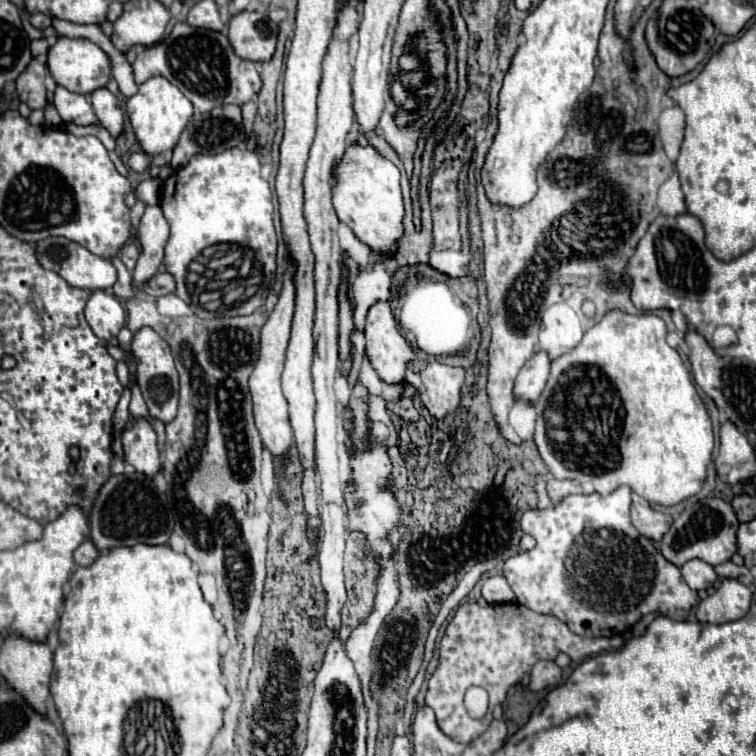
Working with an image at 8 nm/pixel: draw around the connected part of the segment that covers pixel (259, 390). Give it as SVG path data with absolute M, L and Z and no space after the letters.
M288 263L288 273L284 275L284 287L280 293L280 301L276 303L272 315L268 317L268 321L262 327L262 335L260 335L260 357L258 363L250 375L250 393L254 399L254 417L256 417L256 427L262 435L264 445L270 449L270 453L274 457L286 455L290 443L292 443L292 427L288 421L288 403L282 395L282 387L280 387L280 375L284 369L284 353L288 347L288 339L290 339L290 323L294 317L294 267L292 263Z

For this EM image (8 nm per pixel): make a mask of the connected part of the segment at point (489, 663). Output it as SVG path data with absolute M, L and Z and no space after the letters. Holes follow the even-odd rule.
M476 601L462 603L440 641L440 663L428 681L426 705L434 709L444 735L458 743L470 743L488 729L492 709L506 699L508 687L518 683L536 661L556 659L558 653L566 653L572 661L580 663L590 655L618 649L622 643L622 637L580 637L570 633L566 623L554 615L536 613L520 603L494 603L486 607L480 607ZM472 685L484 687L490 695L490 709L482 719L470 719L464 707L464 693Z

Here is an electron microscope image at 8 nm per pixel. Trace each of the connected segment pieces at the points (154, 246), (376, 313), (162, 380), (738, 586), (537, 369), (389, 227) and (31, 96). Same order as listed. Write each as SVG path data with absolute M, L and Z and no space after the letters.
M146 205L134 241L136 247L140 247L140 259L134 269L134 287L140 287L158 271L164 259L166 241L168 241L168 223L164 219L162 207Z
M378 301L378 303L374 303L370 307L368 319L366 319L366 327L364 327L364 335L366 335L366 355L368 355L370 365L378 373L378 377L382 381L390 383L390 385L402 383L406 365L416 357L416 353L412 351L408 341L400 335L396 319L394 319L394 315L390 311L390 305L386 301Z
M142 327L138 333L134 333L132 353L136 357L138 387L140 387L142 397L150 409L150 415L164 423L172 421L176 417L176 407L178 407L178 373L176 373L168 343L154 329Z
M724 579L712 597L700 601L696 615L700 621L706 619L708 623L736 621L748 613L750 601L752 601L750 587L734 579Z
M538 351L536 357L528 359L514 383L514 399L534 403L544 391L550 373L550 359L544 351Z
M350 143L342 155L342 161L334 169L336 187L332 189L332 203L338 219L346 223L354 235L370 249L380 253L394 253L396 243L402 237L404 203L400 193L400 171L388 159L384 159L372 145Z
M32 59L26 71L16 79L16 93L22 103L26 103L30 109L44 109L46 107L46 87L44 87L46 67Z

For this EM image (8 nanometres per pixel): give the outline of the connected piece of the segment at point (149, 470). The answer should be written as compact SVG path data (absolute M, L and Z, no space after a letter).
M136 419L130 429L122 433L124 461L148 479L156 477L162 469L156 433L146 419Z

